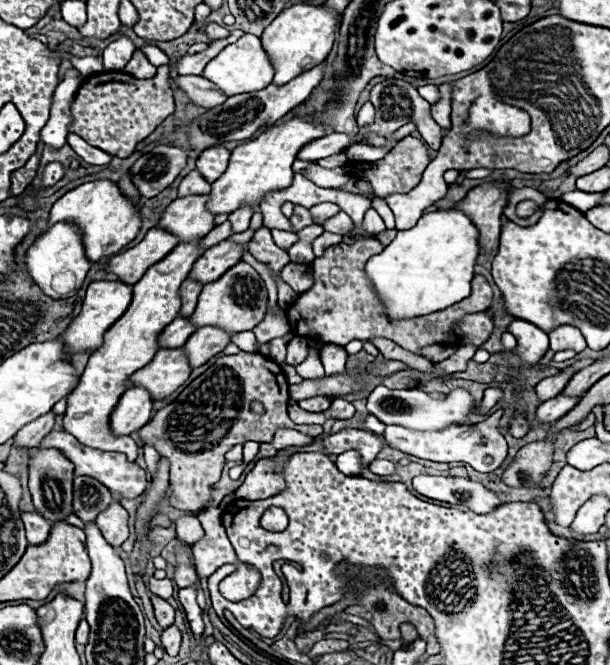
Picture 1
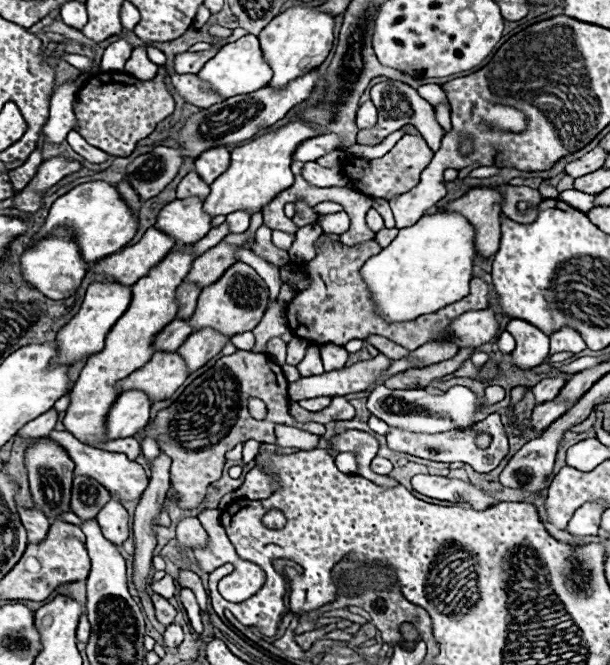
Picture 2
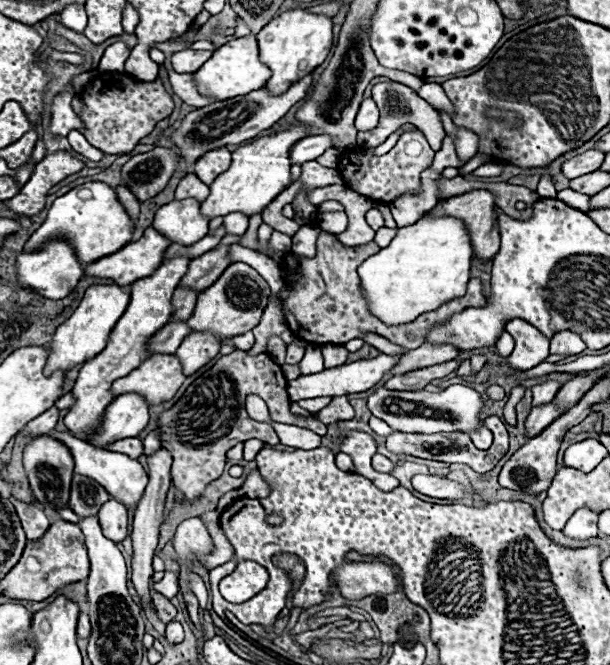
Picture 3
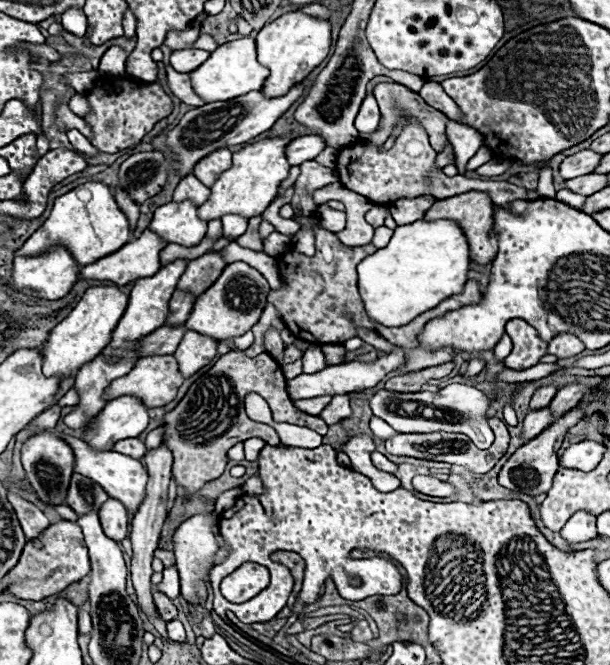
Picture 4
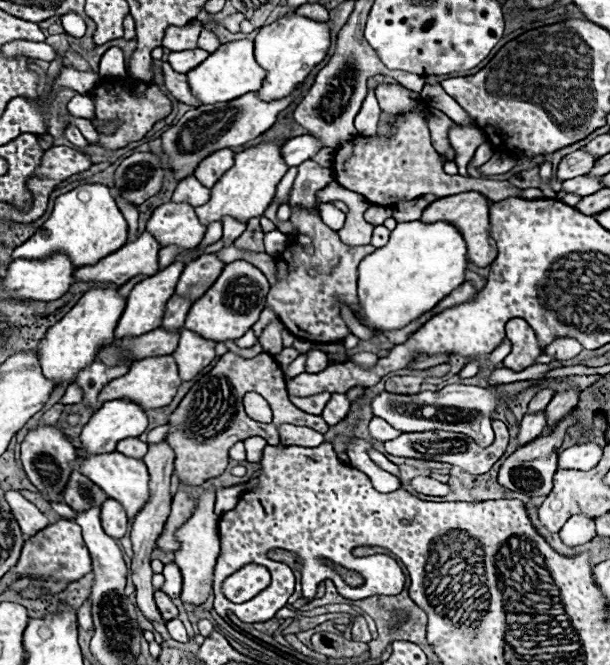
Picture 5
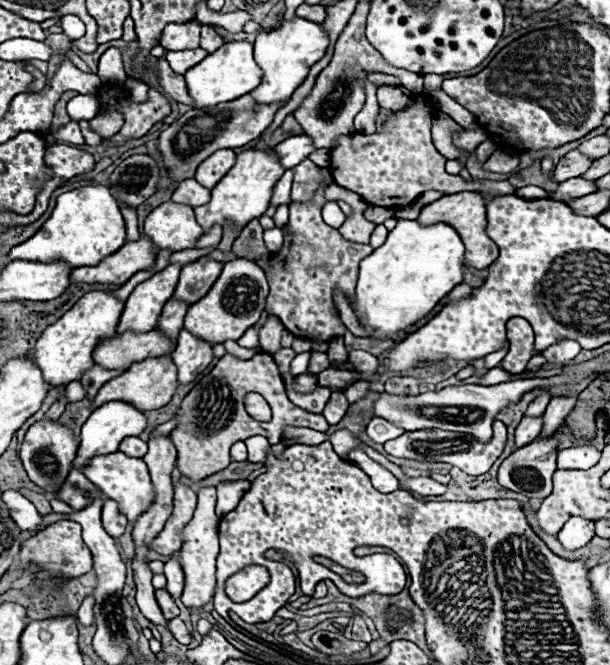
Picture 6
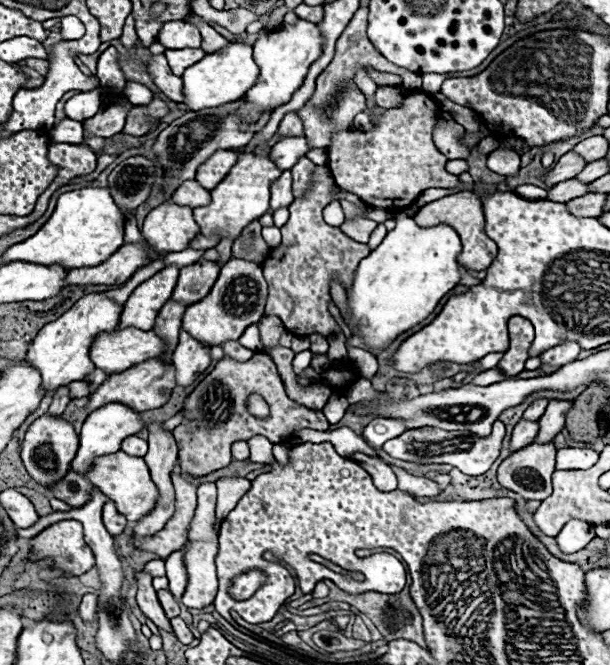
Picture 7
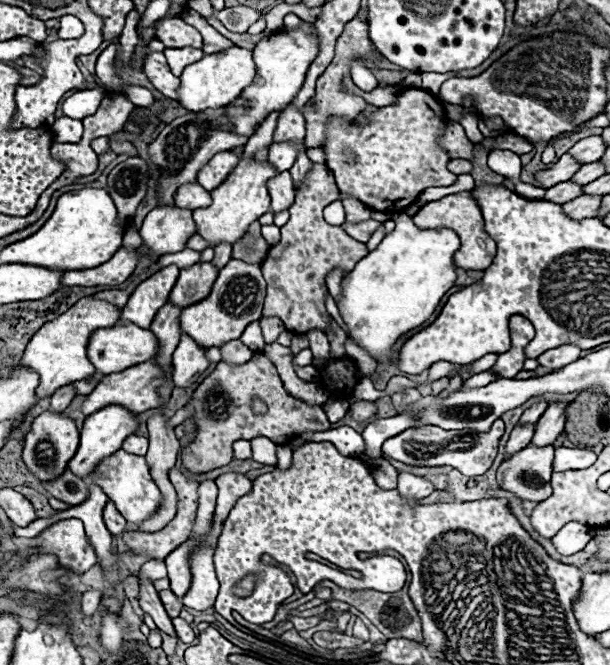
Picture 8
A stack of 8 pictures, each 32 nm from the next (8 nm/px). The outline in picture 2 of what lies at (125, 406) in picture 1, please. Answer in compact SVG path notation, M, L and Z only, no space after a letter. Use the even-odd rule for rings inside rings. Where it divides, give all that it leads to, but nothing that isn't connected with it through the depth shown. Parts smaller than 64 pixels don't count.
M140 390L122 392L108 412L106 436L112 440L134 436L146 428L148 420L150 420L148 396Z

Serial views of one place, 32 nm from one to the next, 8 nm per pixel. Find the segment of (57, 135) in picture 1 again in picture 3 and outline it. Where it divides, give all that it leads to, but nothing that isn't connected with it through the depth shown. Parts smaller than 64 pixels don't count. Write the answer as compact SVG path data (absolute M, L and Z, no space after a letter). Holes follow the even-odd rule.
M66 90L62 94L58 94L54 98L54 106L52 106L52 124L50 124L50 132L54 134L60 134L60 136L66 136L68 130L76 128L80 132L85 131L82 120L72 112L70 108L70 100L74 98L74 90Z

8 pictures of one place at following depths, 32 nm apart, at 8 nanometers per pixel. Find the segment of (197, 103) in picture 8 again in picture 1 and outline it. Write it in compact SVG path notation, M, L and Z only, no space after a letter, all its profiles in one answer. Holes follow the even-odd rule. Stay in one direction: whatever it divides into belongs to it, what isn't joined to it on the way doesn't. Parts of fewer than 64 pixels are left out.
M244 34L238 42L228 44L216 58L212 58L206 64L202 76L214 82L218 90L222 90L222 94L236 96L236 94L248 94L248 92L258 92L266 88L274 78L274 66L270 64L260 38L254 34Z

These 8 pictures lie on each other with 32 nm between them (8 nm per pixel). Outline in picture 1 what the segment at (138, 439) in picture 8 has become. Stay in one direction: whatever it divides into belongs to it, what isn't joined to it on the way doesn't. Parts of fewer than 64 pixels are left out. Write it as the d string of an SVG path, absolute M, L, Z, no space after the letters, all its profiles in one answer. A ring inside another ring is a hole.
M200 240L180 242L166 258L162 258L162 262L152 266L146 276L142 276L134 284L134 296L126 314L122 314L122 318L118 318L118 322L114 322L104 334L102 348L90 354L90 360L80 374L76 388L68 394L68 408L64 414L64 430L74 434L84 446L108 452L122 452L128 456L130 462L136 460L138 444L130 436L112 436L108 418L118 404L122 392L126 390L124 382L130 378L130 374L144 368L150 358L154 358L154 354L158 352L158 334L162 334L162 330L178 316L178 288L190 274L196 258L202 254L198 242Z

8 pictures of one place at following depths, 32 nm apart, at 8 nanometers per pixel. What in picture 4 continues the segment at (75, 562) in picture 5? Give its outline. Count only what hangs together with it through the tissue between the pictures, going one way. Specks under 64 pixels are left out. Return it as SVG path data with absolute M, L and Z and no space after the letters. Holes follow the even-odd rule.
M60 520L56 524L50 524L38 538L26 542L18 564L2 580L6 584L4 592L12 592L24 600L42 600L50 594L62 592L68 584L82 580L88 572L90 558L80 526L70 520Z

